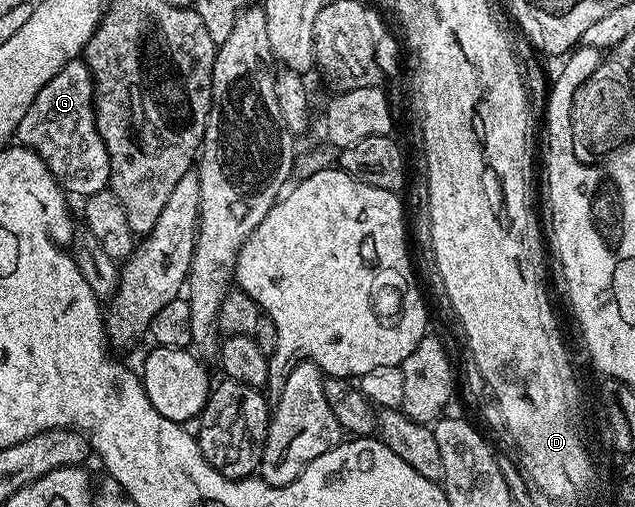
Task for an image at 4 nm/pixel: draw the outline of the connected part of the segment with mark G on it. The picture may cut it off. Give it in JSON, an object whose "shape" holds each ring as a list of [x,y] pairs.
{"shape":[[[81,58],[64,65],[36,93],[36,101],[28,105],[28,113],[20,121],[16,139],[41,157],[54,180],[71,196],[95,195],[109,188],[110,158],[94,116],[94,78],[89,65]]]}

